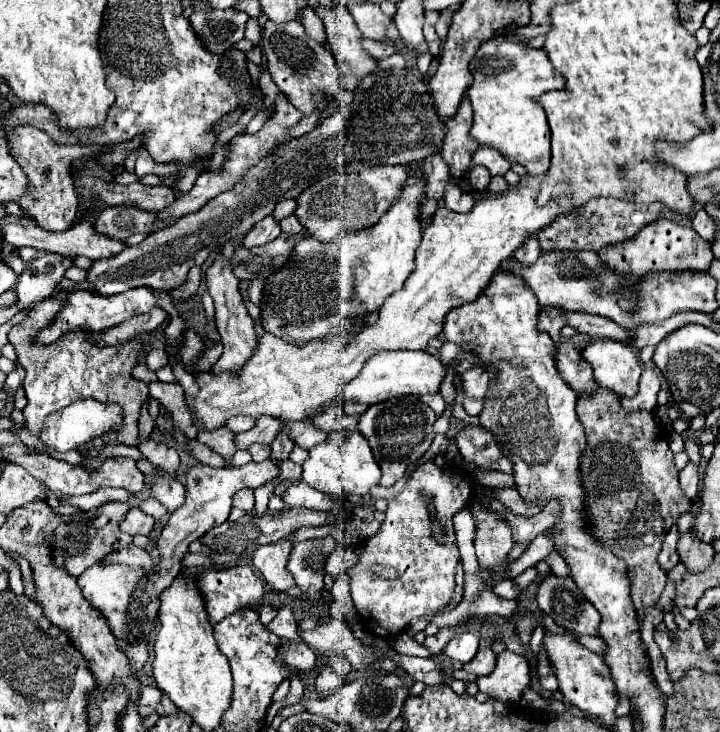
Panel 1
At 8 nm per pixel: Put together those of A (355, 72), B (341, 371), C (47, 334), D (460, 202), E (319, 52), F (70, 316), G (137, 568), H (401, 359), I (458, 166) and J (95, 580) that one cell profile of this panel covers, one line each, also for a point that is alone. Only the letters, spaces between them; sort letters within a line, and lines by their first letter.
A
B
C F
D
E
G J
H
I

